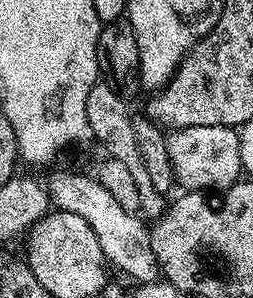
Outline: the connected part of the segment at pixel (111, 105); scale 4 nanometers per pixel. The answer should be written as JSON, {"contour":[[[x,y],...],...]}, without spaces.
{"contour":[[[99,82],[88,90],[88,124],[90,136],[98,139],[106,147],[105,155],[111,160],[121,162],[132,173],[132,179],[136,181],[136,190],[140,194],[140,206],[138,212],[147,221],[156,222],[168,207],[167,197],[160,190],[152,186],[150,175],[144,168],[143,155],[140,154],[139,143],[136,142],[136,131],[133,130],[134,116],[130,112],[131,105],[122,99],[112,86],[105,82]]]}

